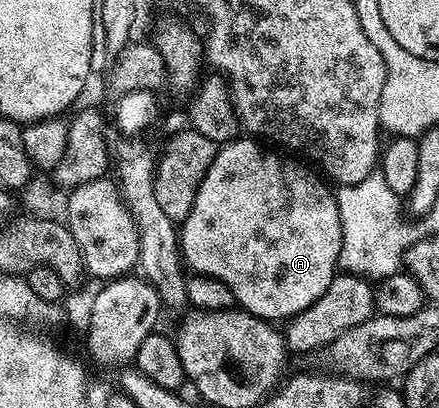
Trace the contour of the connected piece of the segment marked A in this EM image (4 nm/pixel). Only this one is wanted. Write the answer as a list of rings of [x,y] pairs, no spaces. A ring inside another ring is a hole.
[[[239,137],[233,139],[232,142],[223,144],[217,150],[214,161],[210,165],[206,177],[201,181],[198,193],[194,197],[194,205],[190,209],[190,213],[183,219],[182,226],[179,228],[179,244],[183,262],[189,268],[192,266],[191,270],[195,274],[207,275],[210,279],[217,279],[219,283],[225,283],[230,289],[230,293],[234,293],[237,304],[243,310],[249,311],[252,315],[257,315],[259,319],[267,319],[269,321],[281,319],[281,321],[287,321],[293,315],[302,313],[308,307],[312,307],[314,301],[318,301],[318,297],[322,297],[322,293],[328,291],[328,286],[336,278],[340,261],[340,250],[342,249],[342,221],[338,213],[336,195],[334,191],[331,191],[333,188],[319,174],[316,176],[314,172],[307,171],[303,167],[303,165],[305,166],[303,162],[300,162],[301,164],[291,163],[290,160],[283,159],[282,156],[275,155],[272,151],[263,151],[259,145],[261,146],[255,138]]]

